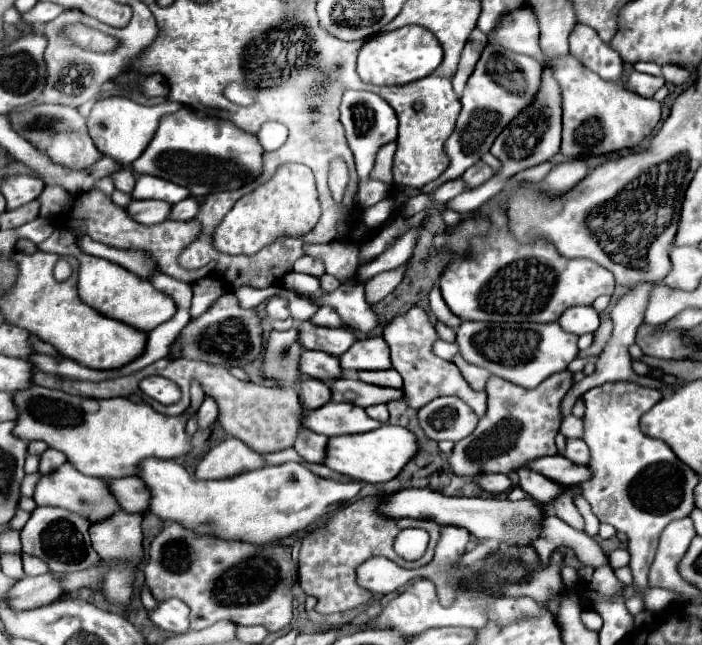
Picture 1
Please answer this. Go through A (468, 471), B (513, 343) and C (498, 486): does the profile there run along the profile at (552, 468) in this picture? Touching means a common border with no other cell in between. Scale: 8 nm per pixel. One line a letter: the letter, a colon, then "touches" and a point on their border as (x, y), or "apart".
A: touches (540, 457)
B: apart
C: apart

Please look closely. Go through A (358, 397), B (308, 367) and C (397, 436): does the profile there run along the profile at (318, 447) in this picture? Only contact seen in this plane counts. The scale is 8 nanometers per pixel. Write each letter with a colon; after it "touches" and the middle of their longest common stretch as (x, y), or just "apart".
A: apart
B: apart
C: touches (325, 450)

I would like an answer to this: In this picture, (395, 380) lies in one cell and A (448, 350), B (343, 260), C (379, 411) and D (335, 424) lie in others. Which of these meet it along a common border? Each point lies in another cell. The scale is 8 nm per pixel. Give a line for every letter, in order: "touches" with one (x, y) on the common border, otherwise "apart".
A: apart
B: apart
C: apart
D: apart

